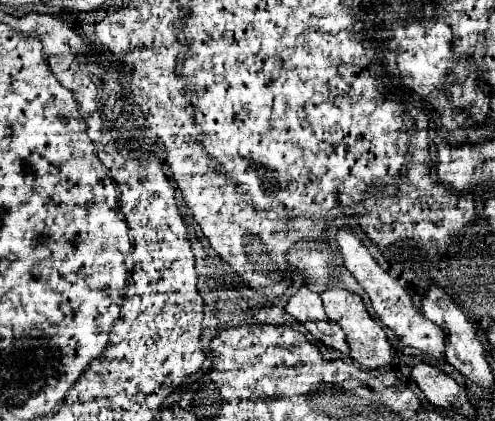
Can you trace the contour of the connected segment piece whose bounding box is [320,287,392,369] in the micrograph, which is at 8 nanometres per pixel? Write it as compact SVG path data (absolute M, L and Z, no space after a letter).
M332 287L332 289L326 289L322 295L322 301L324 301L324 311L326 315L336 321L338 325L342 325L344 333L346 333L346 339L348 339L348 347L350 347L350 355L356 363L360 363L362 367L366 369L380 369L380 367L386 367L392 363L392 347L386 339L386 333L384 329L368 315L362 299L350 291L344 291L344 289L338 289L338 287Z

